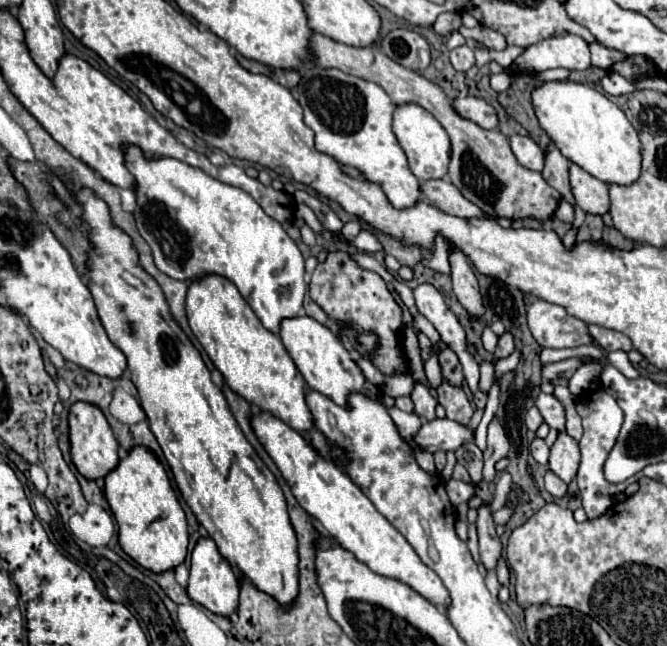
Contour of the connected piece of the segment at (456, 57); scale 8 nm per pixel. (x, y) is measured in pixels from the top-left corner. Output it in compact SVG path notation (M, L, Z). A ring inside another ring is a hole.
M456 47L450 51L450 61L456 71L468 71L474 65L474 51L470 47Z

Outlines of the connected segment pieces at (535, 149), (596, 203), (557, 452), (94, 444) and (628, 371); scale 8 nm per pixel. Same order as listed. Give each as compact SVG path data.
M512 135L510 145L512 145L512 151L514 151L516 159L524 167L528 167L532 171L542 171L544 169L544 153L542 153L542 149L538 147L536 141L532 141L530 137Z
M570 167L570 185L576 205L590 215L606 215L610 211L608 185L586 173L582 167Z
M562 431L550 449L548 469L554 471L564 483L570 483L578 473L578 465L580 465L578 443L568 433Z
M76 403L70 409L70 447L72 447L72 463L76 465L78 473L84 475L88 481L104 479L110 471L114 471L120 463L118 457L118 441L112 435L112 429L102 415L102 411L88 403Z
M612 351L612 353L608 355L608 361L610 361L622 375L626 375L628 379L638 379L638 377L640 377L640 373L638 373L636 367L628 361L628 355L626 355L624 351Z

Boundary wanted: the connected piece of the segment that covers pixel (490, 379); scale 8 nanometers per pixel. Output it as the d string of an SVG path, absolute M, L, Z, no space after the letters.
M482 363L480 365L480 389L484 393L490 391L490 387L494 385L496 381L496 375L494 375L494 365L492 363Z

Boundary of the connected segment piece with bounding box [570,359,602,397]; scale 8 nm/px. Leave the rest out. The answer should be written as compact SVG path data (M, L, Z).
M596 359L584 363L584 365L574 373L574 377L570 379L570 393L572 393L574 397L586 393L588 387L590 387L590 379L592 379L592 377L598 377L598 375L600 375L600 369L602 369L602 367L600 367L600 363L598 363Z

